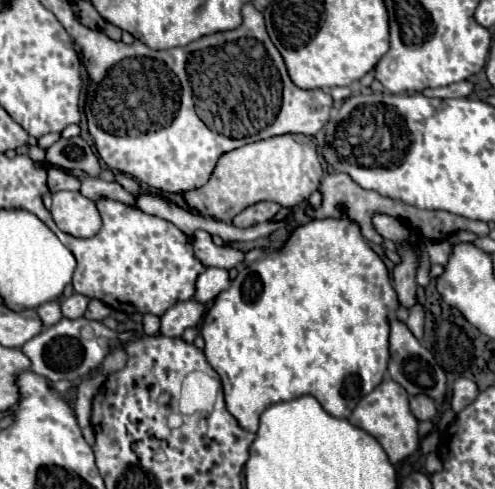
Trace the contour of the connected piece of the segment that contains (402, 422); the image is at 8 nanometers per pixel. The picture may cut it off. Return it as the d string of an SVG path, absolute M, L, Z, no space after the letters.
M385 378L371 394L363 396L351 416L347 418L353 426L365 430L367 434L375 436L375 440L383 446L383 450L389 456L391 464L401 462L403 458L411 456L417 446L419 446L419 436L417 436L417 418L409 410L409 396L401 384L395 384L395 380Z

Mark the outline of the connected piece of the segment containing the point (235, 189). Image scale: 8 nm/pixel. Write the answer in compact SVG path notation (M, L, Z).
M283 134L225 152L219 156L209 182L203 188L183 192L183 198L193 212L231 222L243 208L263 200L277 202L283 208L295 208L319 188L321 178L323 168L315 144L303 134Z

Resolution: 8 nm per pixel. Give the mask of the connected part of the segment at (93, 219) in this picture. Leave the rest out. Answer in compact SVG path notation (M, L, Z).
M53 192L51 216L63 232L77 238L91 238L101 228L101 216L95 202L81 192Z

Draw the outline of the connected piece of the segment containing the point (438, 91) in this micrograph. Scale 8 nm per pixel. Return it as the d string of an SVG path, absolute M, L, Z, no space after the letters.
M459 82L459 84L449 84L445 88L425 88L421 94L435 96L435 98L461 98L461 96L469 96L471 90L473 90L473 84Z

